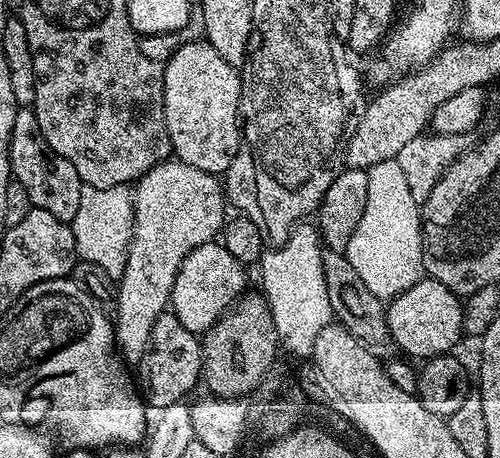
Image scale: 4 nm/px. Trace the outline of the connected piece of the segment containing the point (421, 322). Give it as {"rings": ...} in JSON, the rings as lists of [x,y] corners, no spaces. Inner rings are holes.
{"rings":[[[422,278],[414,286],[410,286],[410,290],[393,296],[386,311],[390,334],[394,338],[397,349],[405,357],[443,356],[451,353],[455,349],[452,347],[462,340],[464,306],[461,297],[455,296],[446,286],[442,286],[442,282],[437,280]]]}

